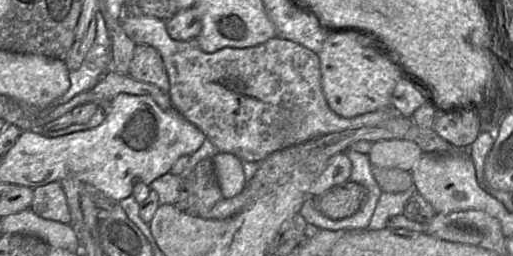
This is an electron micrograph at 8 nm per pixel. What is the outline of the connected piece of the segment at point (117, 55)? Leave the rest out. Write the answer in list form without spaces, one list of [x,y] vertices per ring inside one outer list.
[[[106,16],[112,44],[111,71],[128,74],[136,43],[124,32],[118,18]]]

